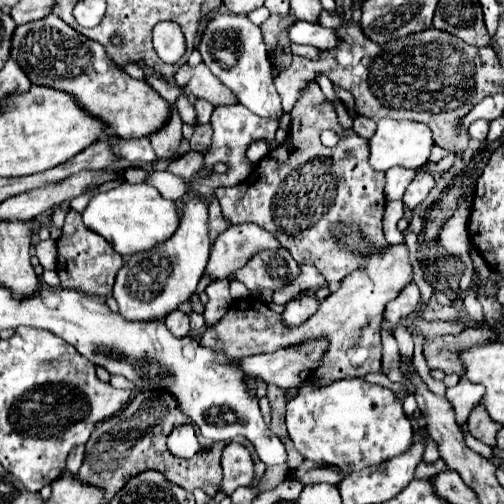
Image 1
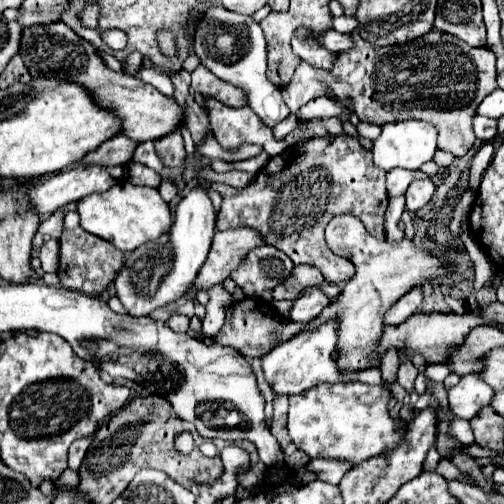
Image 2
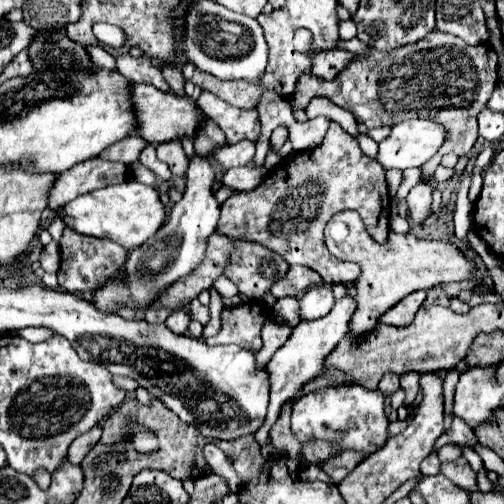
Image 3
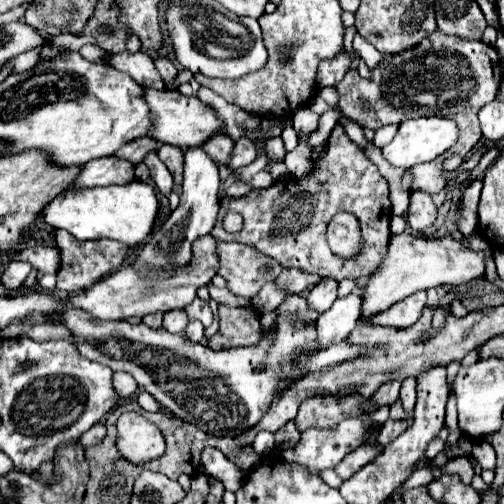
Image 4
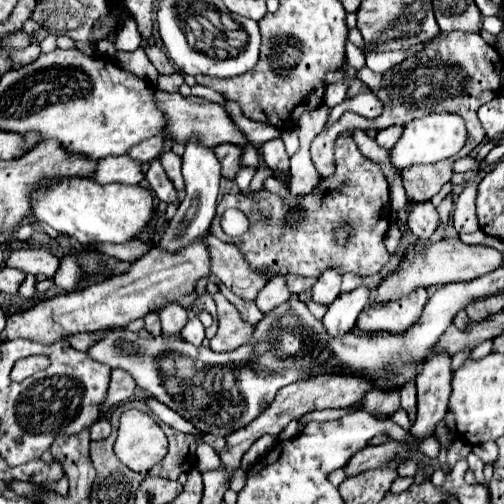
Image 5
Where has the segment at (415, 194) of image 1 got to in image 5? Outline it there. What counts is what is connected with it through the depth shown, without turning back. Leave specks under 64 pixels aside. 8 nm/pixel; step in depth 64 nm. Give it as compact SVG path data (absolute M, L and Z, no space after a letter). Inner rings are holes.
M430 200L414 202L408 214L408 228L416 238L428 238L438 226L438 212Z

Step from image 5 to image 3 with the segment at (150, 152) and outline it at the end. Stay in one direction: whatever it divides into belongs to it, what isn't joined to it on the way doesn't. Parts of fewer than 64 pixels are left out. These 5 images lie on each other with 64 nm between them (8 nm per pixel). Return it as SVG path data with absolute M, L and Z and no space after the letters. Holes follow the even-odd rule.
M126 136L124 140L118 140L116 144L108 146L106 152L100 152L100 160L108 162L122 162L122 164L132 164L138 160L138 154L146 148L146 140L140 140L140 136Z

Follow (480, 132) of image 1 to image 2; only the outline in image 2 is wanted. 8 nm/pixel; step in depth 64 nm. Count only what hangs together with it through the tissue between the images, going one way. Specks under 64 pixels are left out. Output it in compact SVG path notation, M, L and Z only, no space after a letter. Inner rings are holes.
M476 116L474 122L472 122L472 128L474 128L474 134L478 140L492 140L496 136L496 122L498 120L492 120L492 118L484 118L484 116Z

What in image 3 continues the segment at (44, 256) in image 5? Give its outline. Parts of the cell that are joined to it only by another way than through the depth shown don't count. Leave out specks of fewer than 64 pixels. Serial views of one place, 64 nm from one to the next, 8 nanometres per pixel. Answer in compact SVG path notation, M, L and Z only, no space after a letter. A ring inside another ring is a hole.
M54 240L42 248L40 262L42 262L44 272L52 272L52 274L58 272L58 266L60 266L60 246Z

